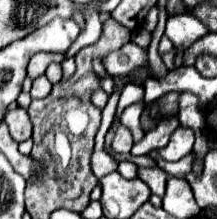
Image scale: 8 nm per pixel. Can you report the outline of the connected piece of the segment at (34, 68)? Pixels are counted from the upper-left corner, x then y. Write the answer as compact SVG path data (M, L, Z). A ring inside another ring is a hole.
M36 53L28 63L28 77L36 79L46 73L46 67L50 63L62 63L62 61L64 61L62 53Z

